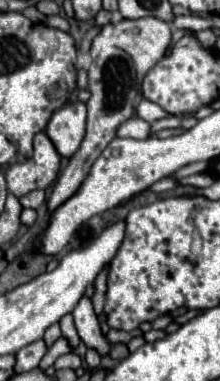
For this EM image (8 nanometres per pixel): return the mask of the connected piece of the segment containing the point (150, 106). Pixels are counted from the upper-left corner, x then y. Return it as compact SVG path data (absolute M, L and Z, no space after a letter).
M141 100L139 102L139 106L137 106L137 116L139 118L143 118L145 122L155 122L155 120L159 120L159 118L165 118L165 116L169 116L161 106L157 106L155 102L149 102L149 100Z

